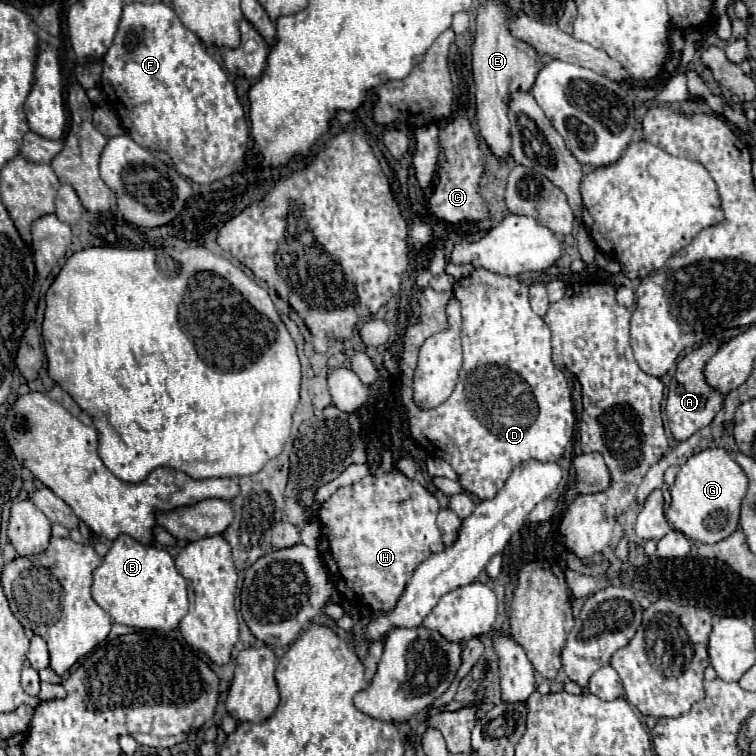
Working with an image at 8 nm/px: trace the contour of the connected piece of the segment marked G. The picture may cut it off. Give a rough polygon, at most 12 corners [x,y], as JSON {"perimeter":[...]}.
{"perimeter":[[723,448],[691,456],[665,512],[715,544],[739,526],[747,476]]}

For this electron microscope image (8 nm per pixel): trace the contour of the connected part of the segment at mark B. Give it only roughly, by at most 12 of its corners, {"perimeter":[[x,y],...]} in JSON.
{"perimeter":[[125,534],[93,572],[115,624],[177,630],[189,608],[169,552]]}

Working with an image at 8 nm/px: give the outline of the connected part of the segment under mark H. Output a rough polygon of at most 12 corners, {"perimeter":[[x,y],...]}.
{"perimeter":[[399,470],[319,510],[339,592],[373,612],[445,548],[439,502]]}

